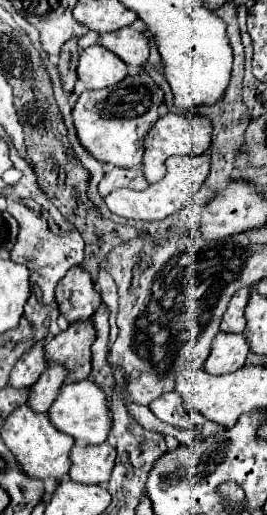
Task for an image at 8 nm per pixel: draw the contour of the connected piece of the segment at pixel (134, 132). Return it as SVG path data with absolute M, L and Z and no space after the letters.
M145 71L107 89L83 91L73 107L73 125L79 143L101 163L111 163L125 169L141 167L141 155L145 149L143 139L159 119L157 111L161 103L163 91L149 75L145 75Z

